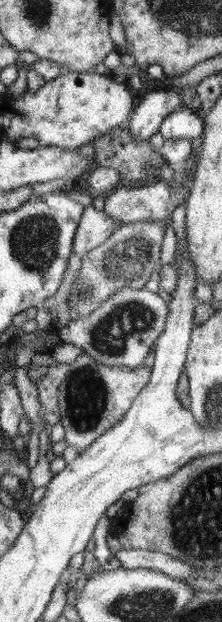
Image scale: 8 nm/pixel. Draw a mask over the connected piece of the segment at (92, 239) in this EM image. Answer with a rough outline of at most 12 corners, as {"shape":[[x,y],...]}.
{"shape":[[99,204],[85,207],[73,243],[79,258],[124,223]]}

